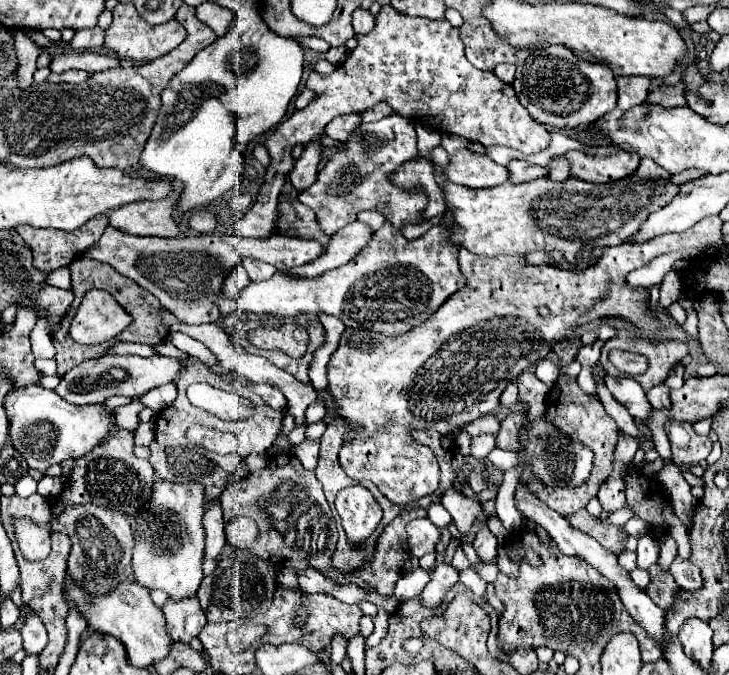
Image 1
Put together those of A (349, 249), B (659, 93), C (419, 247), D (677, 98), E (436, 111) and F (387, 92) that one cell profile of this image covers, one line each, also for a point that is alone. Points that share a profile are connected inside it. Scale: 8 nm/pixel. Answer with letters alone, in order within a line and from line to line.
A
B D
C
E F

